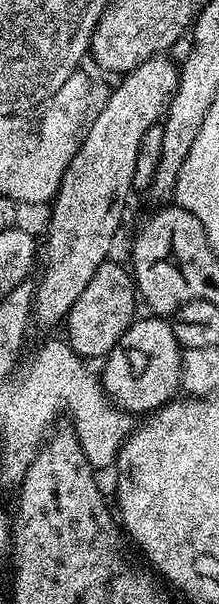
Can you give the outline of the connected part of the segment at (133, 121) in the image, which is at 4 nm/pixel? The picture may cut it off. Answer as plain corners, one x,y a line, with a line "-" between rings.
158,57
143,61
143,65
128,72
118,82
122,83
110,93
101,112
92,116
87,130
78,142
76,153
60,172
61,184
58,185
57,196
53,199
53,212
49,215
49,232
45,235
45,243
43,239
45,268
41,271
41,280
36,280
33,293
32,322
36,326
37,323
41,327
53,327
56,323
58,326
68,315
71,305
75,305
79,293
87,289
87,281
95,277
95,269
99,269
99,265
110,258
109,250
112,249
113,238
121,227
125,202
133,191
135,156
139,154
139,141
143,141
143,133
147,133
147,129
162,122
166,109
171,105
171,97
175,97
178,70
178,64
172,63
169,57

